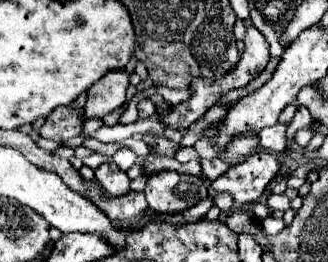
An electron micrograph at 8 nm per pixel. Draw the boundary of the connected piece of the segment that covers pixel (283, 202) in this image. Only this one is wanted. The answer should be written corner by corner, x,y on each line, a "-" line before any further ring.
270,194
268,196
268,208
270,210
282,210
286,212
290,208
290,200
286,196
278,196
278,194

